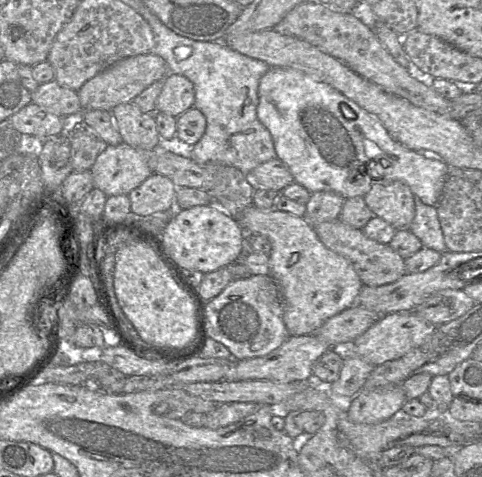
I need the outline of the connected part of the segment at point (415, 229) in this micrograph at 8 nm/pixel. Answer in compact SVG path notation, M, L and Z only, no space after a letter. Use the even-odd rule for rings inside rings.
M414 196L414 203L415 216L410 225L410 231L418 237L424 248L443 254L447 251L447 247L436 206L426 205L417 196Z

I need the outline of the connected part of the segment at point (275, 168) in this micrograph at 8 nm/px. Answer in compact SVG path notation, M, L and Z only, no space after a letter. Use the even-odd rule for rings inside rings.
M278 157L260 164L248 175L255 188L275 190L279 193L294 183L290 169Z

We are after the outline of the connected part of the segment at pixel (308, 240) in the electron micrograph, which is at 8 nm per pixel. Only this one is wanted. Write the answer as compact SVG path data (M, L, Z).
M252 204L243 211L240 223L244 231L264 235L271 242L269 275L279 287L290 336L313 334L327 319L355 305L363 283L348 259L323 245L305 217L275 208L261 210Z

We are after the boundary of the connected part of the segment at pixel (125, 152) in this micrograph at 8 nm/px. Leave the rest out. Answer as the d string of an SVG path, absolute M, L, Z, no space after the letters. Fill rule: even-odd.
M124 142L105 146L90 169L94 188L108 197L128 195L153 174L148 164L150 152Z

